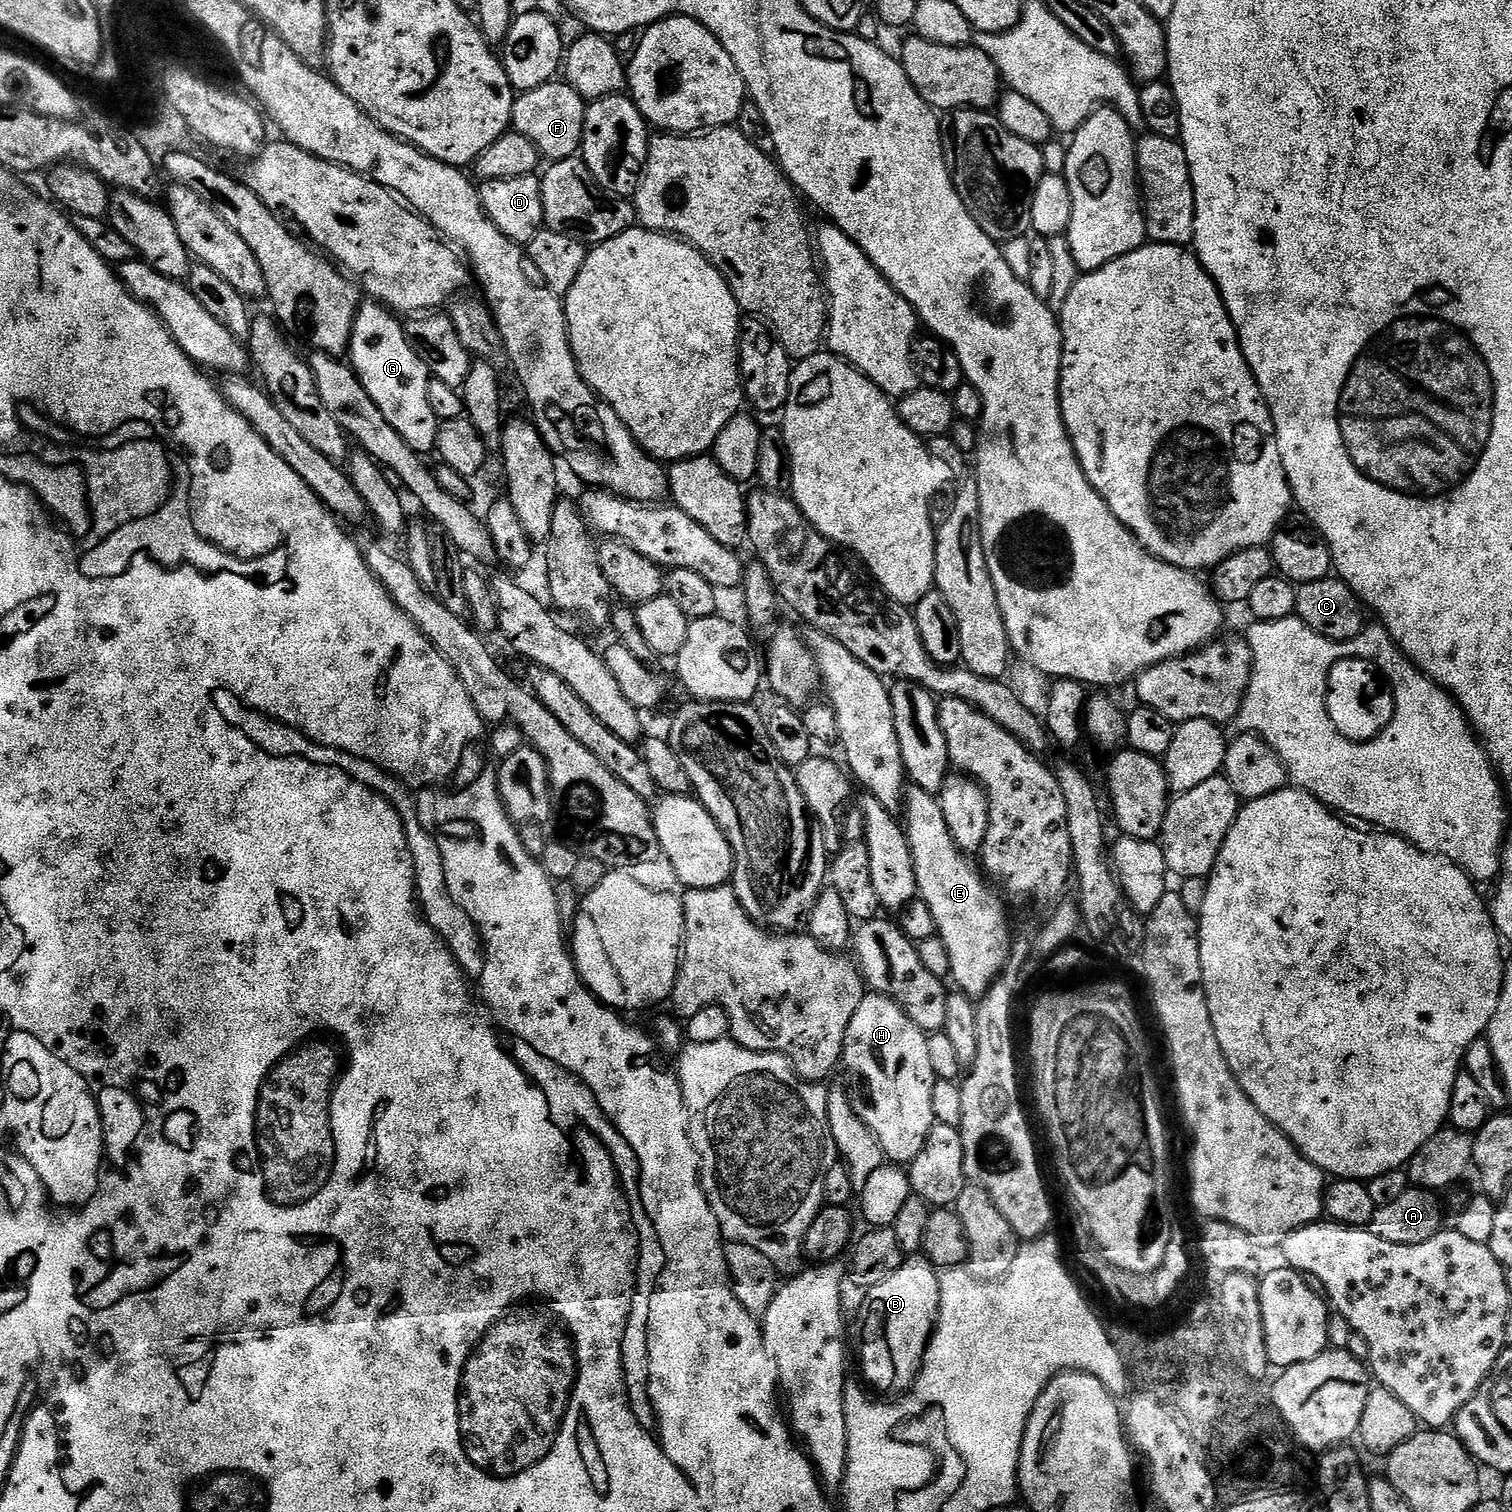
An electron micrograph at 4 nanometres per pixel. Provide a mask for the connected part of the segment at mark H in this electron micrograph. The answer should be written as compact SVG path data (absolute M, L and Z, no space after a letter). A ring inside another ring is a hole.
M875 994L865 995L864 1000L854 1010L854 1018L850 1018L850 1026L846 1030L844 1039L844 1054L842 1057L842 1072L848 1075L847 1091L852 1098L854 1110L862 1122L871 1130L880 1144L881 1153L888 1156L893 1165L907 1166L912 1163L922 1150L928 1132L937 1123L933 1093L937 1080L934 1070L930 1066L930 1053L926 1047L928 1036L917 1024L910 1022L910 1018L897 1006L889 996Z

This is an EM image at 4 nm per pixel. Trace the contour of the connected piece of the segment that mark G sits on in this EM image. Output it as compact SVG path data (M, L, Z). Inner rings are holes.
M371 298L365 299L356 312L347 355L366 394L370 394L374 406L382 410L382 418L402 434L406 446L421 454L431 453L436 446L441 421L430 406L430 373L408 340L405 325L395 319L399 320L385 305Z

